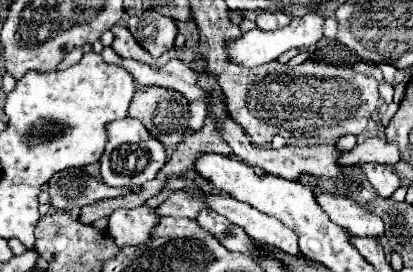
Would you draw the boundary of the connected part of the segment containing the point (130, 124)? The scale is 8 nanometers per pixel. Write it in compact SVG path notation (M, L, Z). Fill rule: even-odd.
M124 118L108 124L108 144L100 158L100 176L108 186L142 186L148 180L152 180L164 164L166 164L164 146L148 134L148 130L140 120ZM110 154L122 154L122 156L114 156L110 162Z

